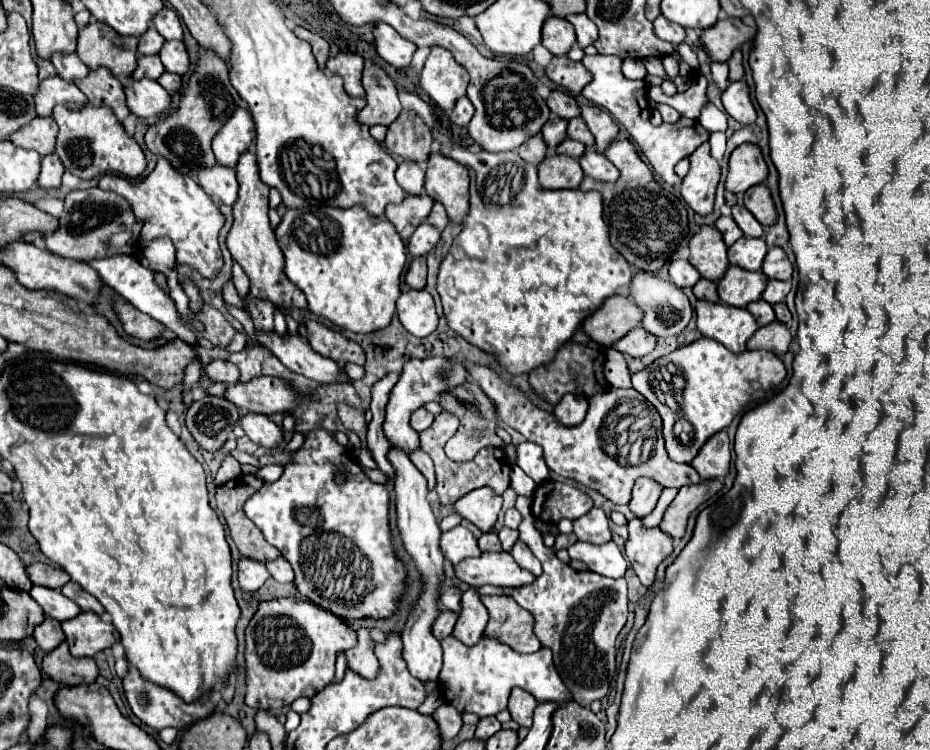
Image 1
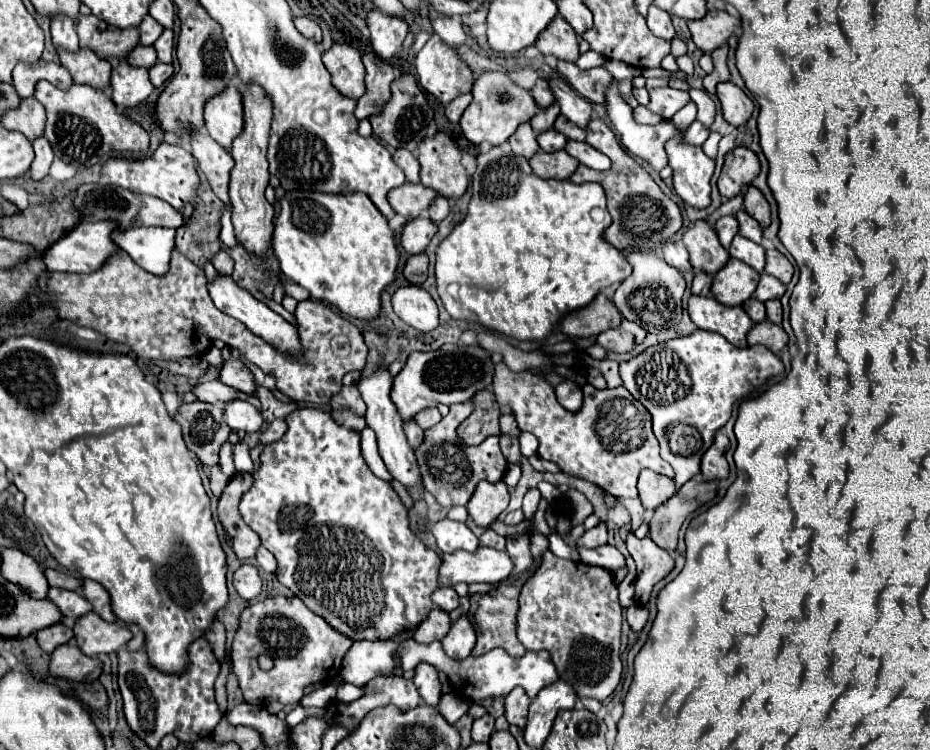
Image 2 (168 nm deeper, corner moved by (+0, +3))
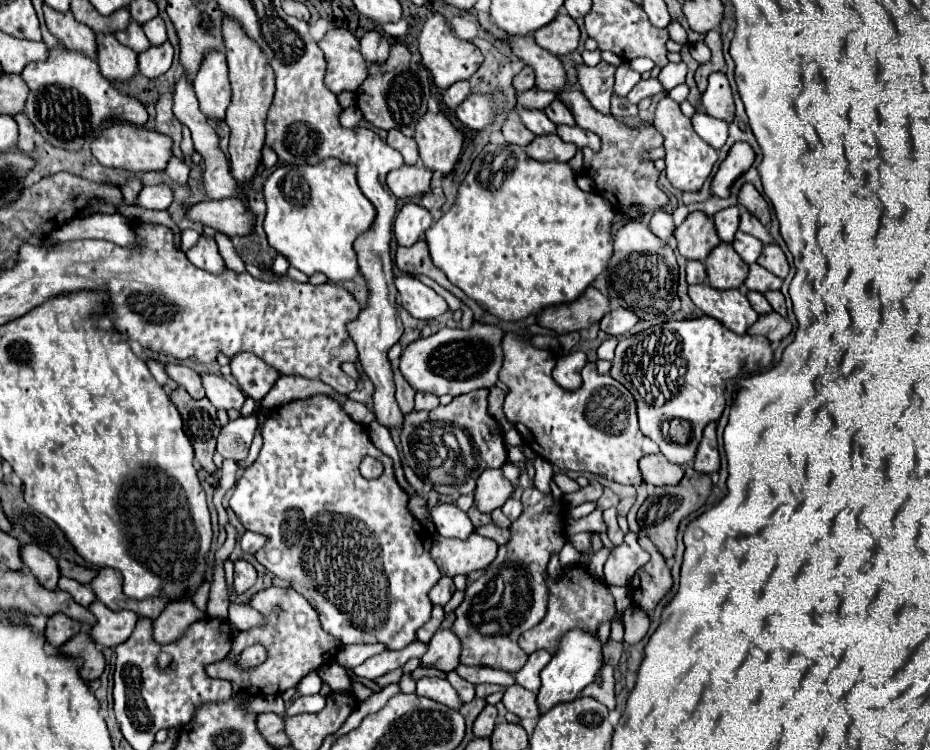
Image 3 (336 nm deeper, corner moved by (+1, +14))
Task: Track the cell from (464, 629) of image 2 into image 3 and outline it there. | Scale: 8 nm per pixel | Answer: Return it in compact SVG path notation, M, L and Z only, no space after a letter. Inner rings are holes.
M438 630L428 642L428 652L422 656L424 668L438 668L442 672L456 670L460 656L460 640L452 630Z

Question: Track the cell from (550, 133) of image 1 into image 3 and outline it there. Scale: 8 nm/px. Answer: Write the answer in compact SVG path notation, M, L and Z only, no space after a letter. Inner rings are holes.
M530 88L528 92L524 92L524 94L518 96L518 106L544 110L554 98L556 98L554 92L546 92L546 90L540 90L540 88Z

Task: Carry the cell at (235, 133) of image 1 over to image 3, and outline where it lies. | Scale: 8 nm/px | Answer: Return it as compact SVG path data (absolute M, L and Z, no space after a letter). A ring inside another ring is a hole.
M206 52L192 84L200 102L200 110L206 116L216 116L222 122L230 104L230 82L224 52Z

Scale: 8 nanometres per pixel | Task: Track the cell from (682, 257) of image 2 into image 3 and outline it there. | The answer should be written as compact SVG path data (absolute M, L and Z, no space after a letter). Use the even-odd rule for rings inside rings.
M664 208L656 210L656 212L652 214L652 218L650 218L650 230L652 230L658 238L662 238L662 240L668 242L668 238L674 234L674 220L672 220L672 214L666 212Z

